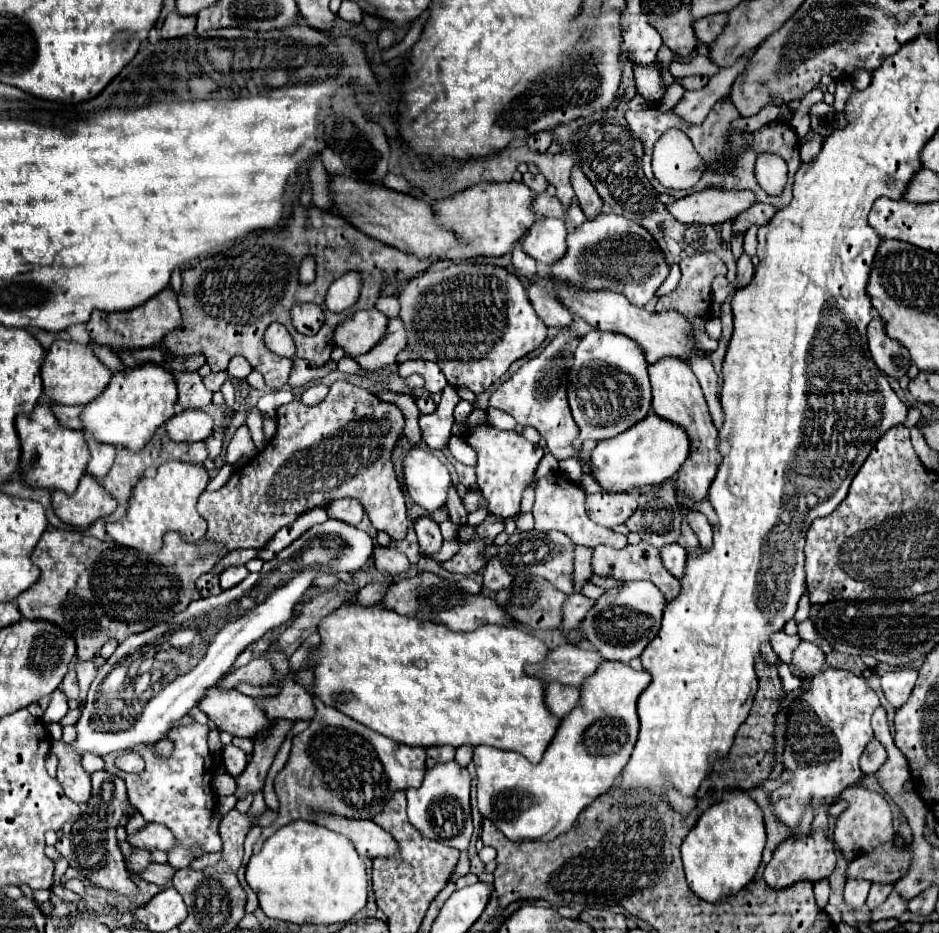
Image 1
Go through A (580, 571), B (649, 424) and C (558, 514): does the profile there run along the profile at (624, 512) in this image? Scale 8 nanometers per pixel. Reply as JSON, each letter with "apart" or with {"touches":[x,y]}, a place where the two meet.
{"A":"apart","B":{"touches":[619,492]},"C":{"touches":[590,517]}}

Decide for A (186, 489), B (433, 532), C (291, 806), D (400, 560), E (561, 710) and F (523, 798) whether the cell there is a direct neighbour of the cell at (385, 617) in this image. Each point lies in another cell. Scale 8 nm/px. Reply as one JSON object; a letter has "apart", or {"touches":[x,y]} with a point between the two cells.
{"A":"apart","B":"apart","C":{"touches":[368,726]},"D":"apart","E":{"touches":[547,706]},"F":{"touches":[521,753]}}

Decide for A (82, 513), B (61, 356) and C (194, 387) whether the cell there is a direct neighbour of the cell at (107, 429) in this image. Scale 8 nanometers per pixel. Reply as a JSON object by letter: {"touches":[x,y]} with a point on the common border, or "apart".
{"A":"apart","B":{"touches":[101,392]},"C":{"touches":[176,388]}}

